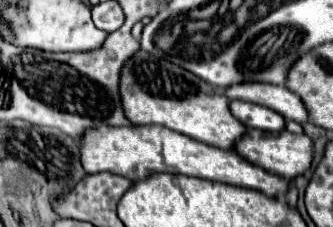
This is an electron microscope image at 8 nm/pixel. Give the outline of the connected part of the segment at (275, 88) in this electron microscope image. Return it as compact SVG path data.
M236 83L222 91L224 97L250 101L256 105L264 105L268 109L274 109L284 119L292 119L298 123L308 121L308 111L300 97L296 97L292 91L288 91L282 85L268 85L268 83Z

